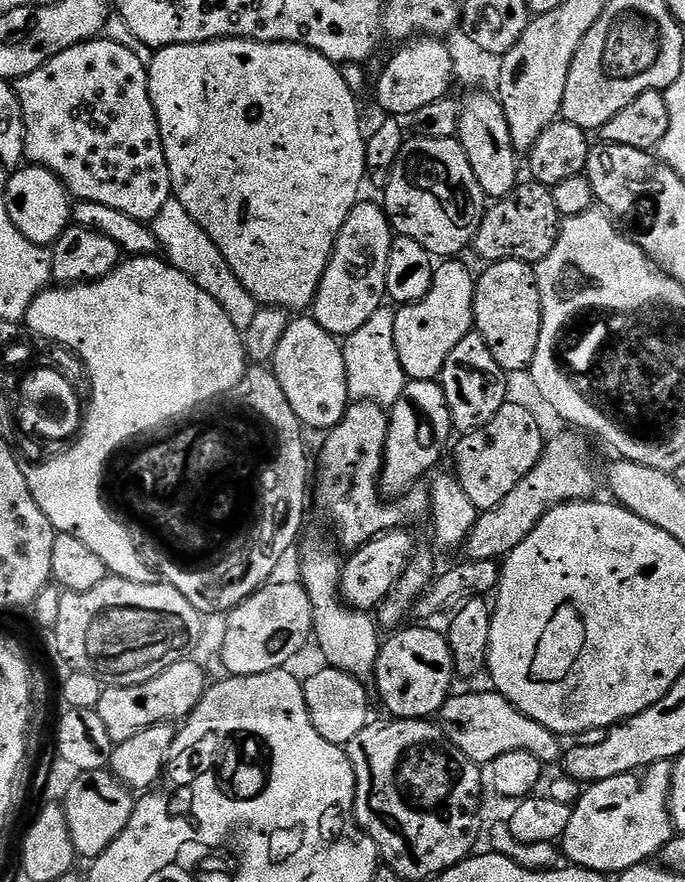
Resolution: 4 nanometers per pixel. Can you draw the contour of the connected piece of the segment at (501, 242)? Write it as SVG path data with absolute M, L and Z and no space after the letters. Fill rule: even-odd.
M517 183L509 196L495 201L485 211L474 241L474 249L484 262L517 260L534 266L546 258L550 250L554 250L562 223L558 205L554 203L554 194L545 184L527 183Z

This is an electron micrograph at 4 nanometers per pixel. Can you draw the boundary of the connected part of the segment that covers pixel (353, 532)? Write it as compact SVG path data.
M359 400L349 403L344 416L337 425L323 438L324 445L320 448L320 473L316 476L316 504L322 511L328 512L332 524L336 527L336 536L340 539L341 549L355 550L370 542L382 532L400 530L405 527L408 516L420 516L429 511L430 496L423 487L417 486L403 498L393 499L392 504L383 504L382 497L382 469L384 467L384 443L388 437L389 413L372 400Z

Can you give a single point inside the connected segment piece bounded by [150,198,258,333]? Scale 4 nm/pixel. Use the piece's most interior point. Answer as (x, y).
(183, 243)

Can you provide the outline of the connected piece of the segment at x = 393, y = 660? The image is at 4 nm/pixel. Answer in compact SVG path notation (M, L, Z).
M405 626L393 631L392 636L380 645L380 657L376 663L374 688L380 691L380 700L389 708L391 715L397 720L423 720L439 713L440 707L453 695L452 676L457 675L456 663L452 657L452 647L443 631L435 632L432 626Z

